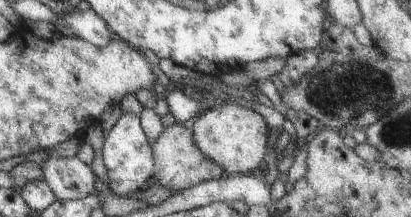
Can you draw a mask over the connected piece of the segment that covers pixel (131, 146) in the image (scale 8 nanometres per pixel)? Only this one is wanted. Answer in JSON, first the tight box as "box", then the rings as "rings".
{"box":[102,111,154,197],"rings":[[[123,111],[116,125],[105,135],[102,156],[107,168],[108,184],[112,192],[122,197],[150,184],[154,176],[154,156],[141,125],[139,115]]]}

